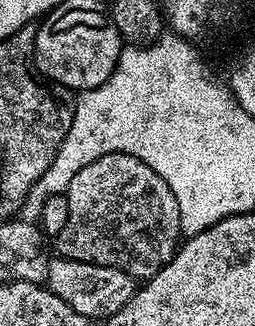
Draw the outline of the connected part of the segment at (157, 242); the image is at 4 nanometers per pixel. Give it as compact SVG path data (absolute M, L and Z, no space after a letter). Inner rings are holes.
M125 153L102 155L74 175L67 194L70 216L58 238L59 256L94 263L147 279L172 261L182 241L174 191L142 159Z

